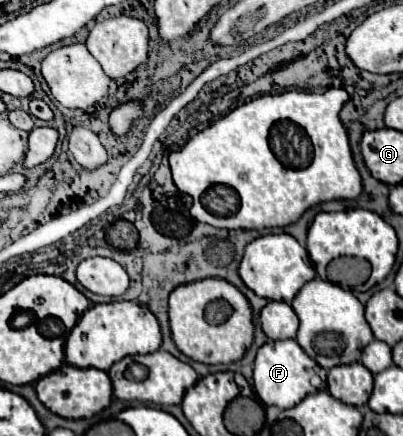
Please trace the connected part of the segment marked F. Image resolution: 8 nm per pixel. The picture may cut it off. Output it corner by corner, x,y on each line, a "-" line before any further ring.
293,339
267,341
255,357
255,393
265,405
277,405
281,409
291,409
299,401
303,401
309,393
315,391
315,387
309,383
311,375
315,373
317,363
297,345

